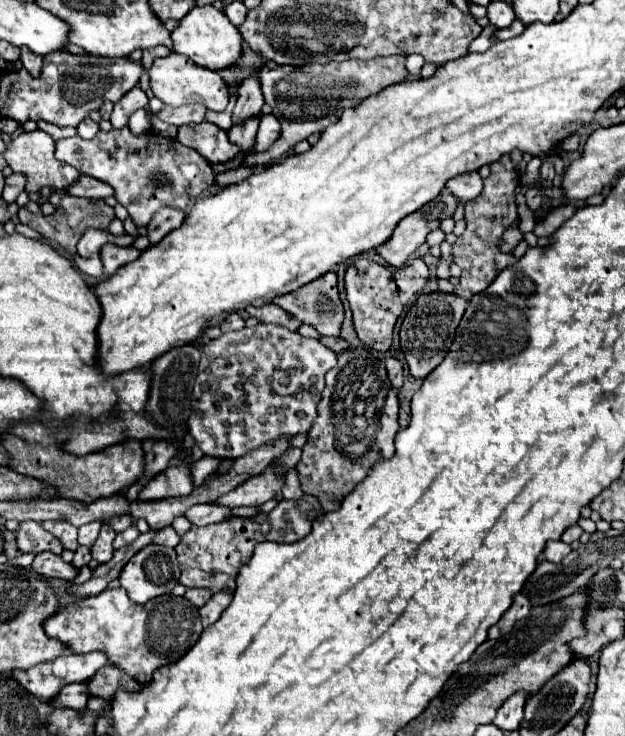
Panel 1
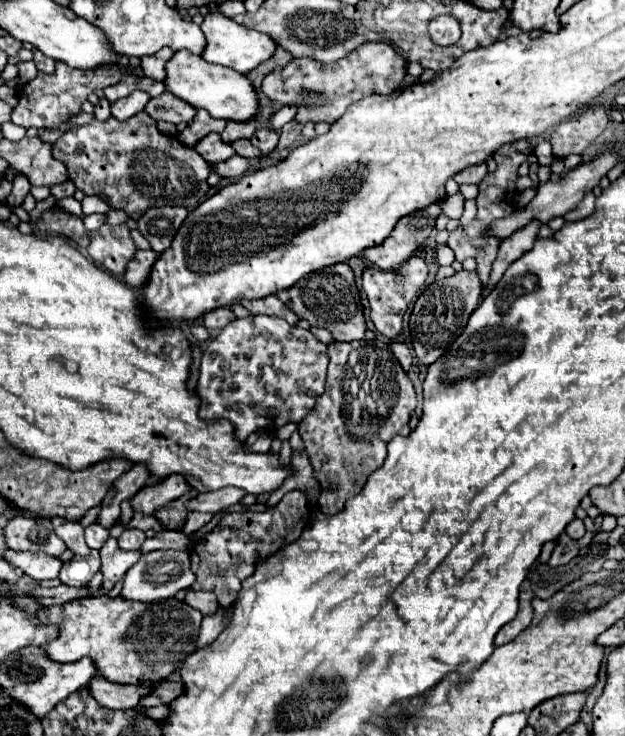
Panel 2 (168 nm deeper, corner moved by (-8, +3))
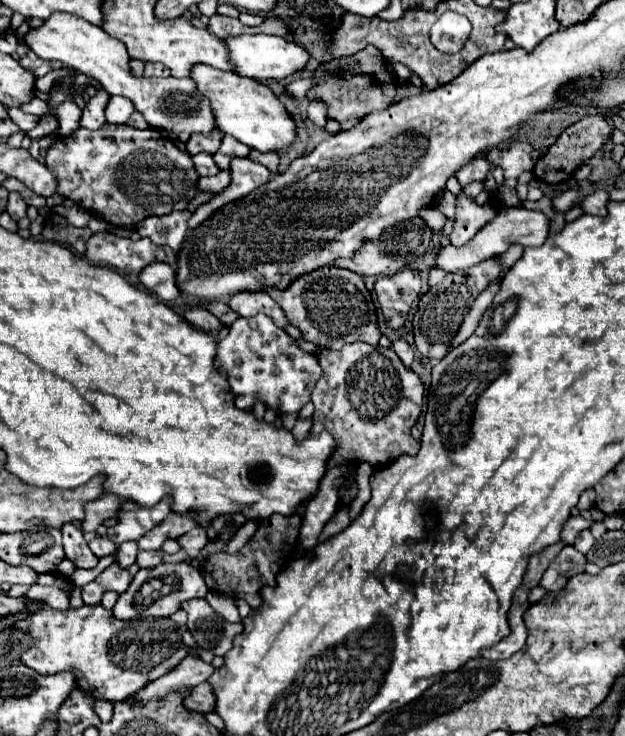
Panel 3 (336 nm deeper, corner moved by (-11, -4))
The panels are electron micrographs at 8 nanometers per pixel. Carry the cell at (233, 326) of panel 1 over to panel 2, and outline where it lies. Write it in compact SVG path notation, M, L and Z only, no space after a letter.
M217 308L217 310L211 310L205 314L203 318L203 326L209 328L209 330L221 330L229 324L229 320L233 320L235 314L229 310L229 308Z

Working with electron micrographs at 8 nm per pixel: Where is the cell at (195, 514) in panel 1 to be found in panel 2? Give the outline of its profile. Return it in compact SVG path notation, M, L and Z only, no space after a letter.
M193 512L193 514L189 514L187 516L187 520L185 520L185 524L183 524L183 534L193 534L193 532L197 532L197 530L201 530L205 524L209 524L211 522L211 514L203 514L203 512Z

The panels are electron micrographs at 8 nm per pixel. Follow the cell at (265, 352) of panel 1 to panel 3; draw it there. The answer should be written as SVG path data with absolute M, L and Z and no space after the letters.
M264 313L248 319L240 317L230 325L228 335L218 343L216 367L228 377L238 409L252 411L256 401L262 401L276 415L280 415L280 411L298 413L310 403L312 389L322 373L316 355L306 353L296 339L280 329L270 317L264 317Z

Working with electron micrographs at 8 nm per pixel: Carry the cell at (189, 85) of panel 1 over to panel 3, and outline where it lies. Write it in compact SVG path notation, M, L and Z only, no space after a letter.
M194 65L190 77L192 81L196 81L196 89L204 93L204 97L208 97L212 105L212 115L216 117L216 125L222 133L228 133L244 145L262 153L278 151L294 141L296 127L290 119L290 113L264 83L240 77L232 71L212 69L208 65Z

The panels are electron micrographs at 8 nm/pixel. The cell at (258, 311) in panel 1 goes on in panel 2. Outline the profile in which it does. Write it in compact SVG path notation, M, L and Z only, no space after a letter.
M267 296L267 298L261 298L261 300L243 300L241 304L251 314L275 314L275 316L281 316L283 320L287 320L289 324L297 322L295 314L277 296Z

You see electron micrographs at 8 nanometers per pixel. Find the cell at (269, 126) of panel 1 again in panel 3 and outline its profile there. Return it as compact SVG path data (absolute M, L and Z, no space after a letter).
M252 149L250 151L250 155L248 155L252 161L256 161L256 163L262 163L270 173L276 173L278 171L278 153L276 151L268 151L268 153L260 153L260 151L256 151L256 149Z

